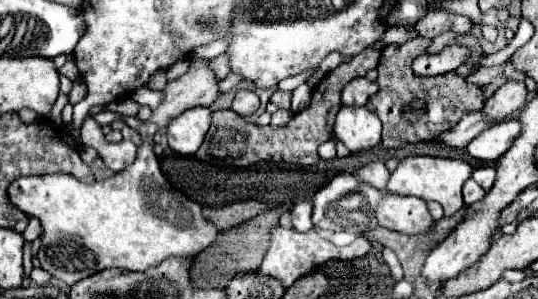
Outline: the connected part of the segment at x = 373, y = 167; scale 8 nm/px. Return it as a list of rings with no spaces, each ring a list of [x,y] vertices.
[[[375,160],[375,162],[369,162],[367,166],[363,166],[359,172],[357,172],[359,180],[361,182],[367,182],[379,190],[385,190],[385,184],[389,180],[389,170],[385,166],[385,162],[381,160]]]

